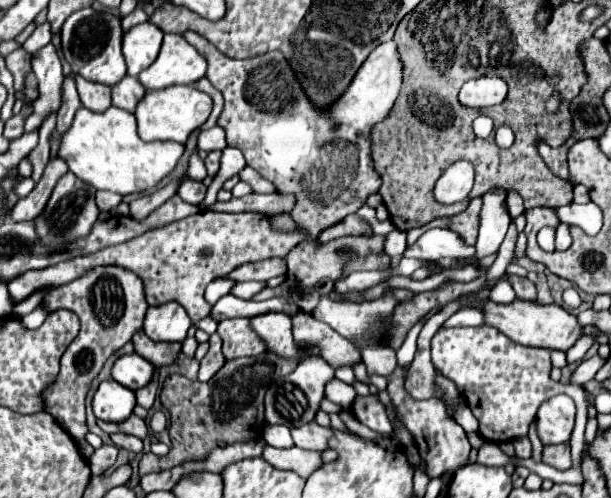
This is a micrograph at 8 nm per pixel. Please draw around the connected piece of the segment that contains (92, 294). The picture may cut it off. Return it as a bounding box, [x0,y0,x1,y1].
[41,266,148,428]

